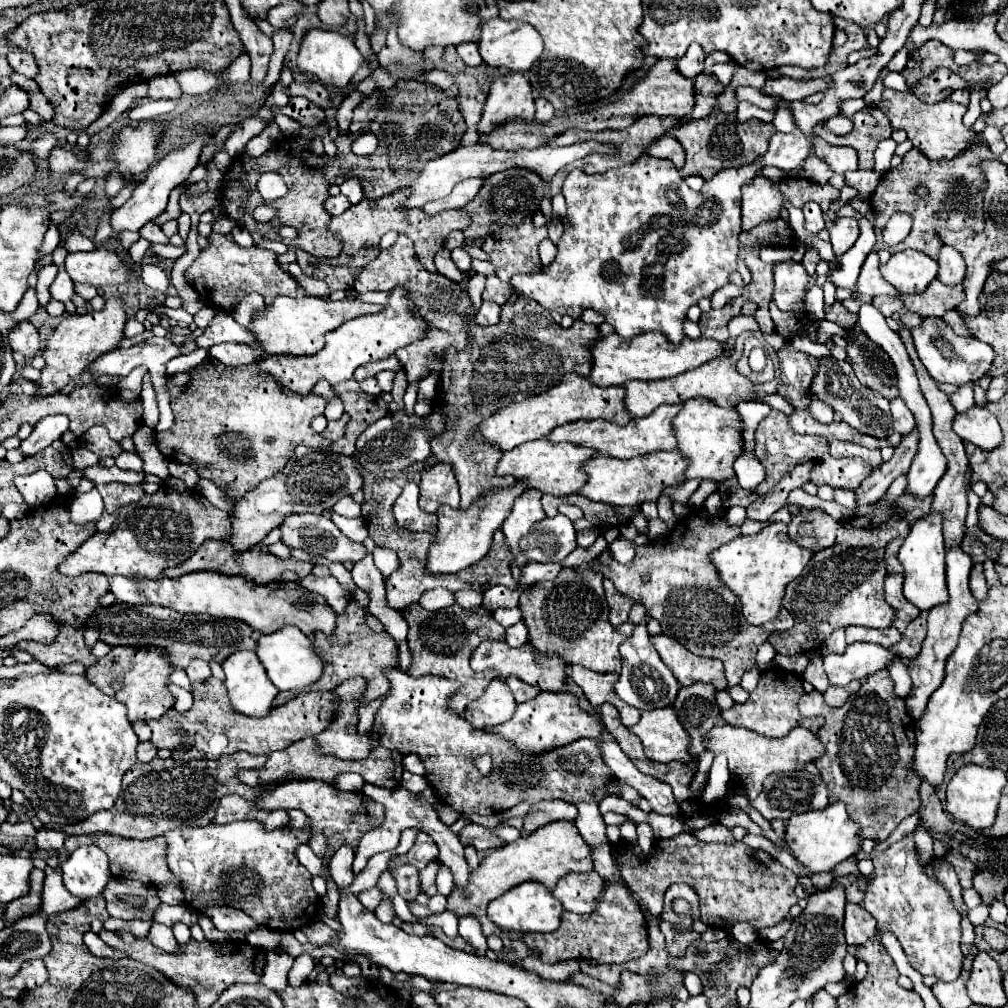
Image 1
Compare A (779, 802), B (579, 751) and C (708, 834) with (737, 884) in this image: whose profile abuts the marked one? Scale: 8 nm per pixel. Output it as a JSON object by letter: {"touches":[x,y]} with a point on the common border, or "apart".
{"A":"apart","B":{"touches":[619,871]},"C":{"touches":[709,841]}}

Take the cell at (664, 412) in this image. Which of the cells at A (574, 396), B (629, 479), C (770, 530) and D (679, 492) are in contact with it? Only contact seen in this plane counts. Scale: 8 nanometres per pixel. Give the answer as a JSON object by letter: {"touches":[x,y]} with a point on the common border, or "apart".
{"A":{"touches":[590,419]},"B":{"touches":[636,456]},"C":"apart","D":"apart"}

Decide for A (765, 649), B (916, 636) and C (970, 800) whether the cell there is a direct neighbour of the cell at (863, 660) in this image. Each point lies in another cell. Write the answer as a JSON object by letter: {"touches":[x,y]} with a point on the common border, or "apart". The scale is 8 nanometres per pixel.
{"A":"apart","B":{"touches":[895,653]},"C":"apart"}

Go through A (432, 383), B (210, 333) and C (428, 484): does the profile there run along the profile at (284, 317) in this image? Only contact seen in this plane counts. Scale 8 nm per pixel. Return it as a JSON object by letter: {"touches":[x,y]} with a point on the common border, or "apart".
{"A":"apart","B":{"touches":[254,335]},"C":"apart"}

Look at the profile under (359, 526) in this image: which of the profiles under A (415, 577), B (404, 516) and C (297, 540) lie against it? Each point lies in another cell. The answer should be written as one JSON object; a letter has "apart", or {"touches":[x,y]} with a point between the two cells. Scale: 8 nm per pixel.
{"A":{"touches":[366,527]},"B":"apart","C":{"touches":[342,531]}}

